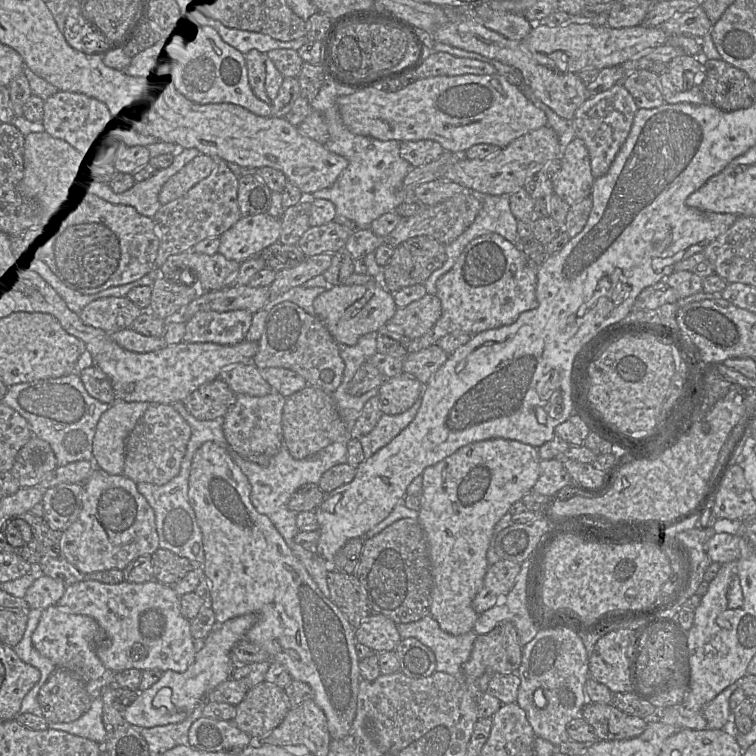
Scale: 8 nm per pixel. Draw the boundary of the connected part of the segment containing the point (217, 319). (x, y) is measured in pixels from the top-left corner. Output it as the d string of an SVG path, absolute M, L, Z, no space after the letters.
M246 310L200 311L185 321L182 342L234 345L245 340L253 314Z

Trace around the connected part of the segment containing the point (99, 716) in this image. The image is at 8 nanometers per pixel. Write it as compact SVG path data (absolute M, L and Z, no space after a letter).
M101 696L93 697L89 710L75 721L69 723L47 723L50 729L64 731L92 740L102 745L102 747L106 739L106 730L103 724L103 700Z

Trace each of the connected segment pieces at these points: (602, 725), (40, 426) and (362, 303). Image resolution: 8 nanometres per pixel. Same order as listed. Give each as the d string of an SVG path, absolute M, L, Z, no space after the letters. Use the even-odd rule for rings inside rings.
M587 703L581 716L594 729L598 740L625 740L639 736L647 726L646 720L626 714L612 704Z
M78 372L12 385L1 402L27 420L34 436L49 443L59 467L77 461L94 461L93 439L96 427L110 405L93 398L86 391Z
M379 279L365 285L329 286L314 299L313 308L333 339L348 346L355 345L361 336L384 327L397 310L393 293Z

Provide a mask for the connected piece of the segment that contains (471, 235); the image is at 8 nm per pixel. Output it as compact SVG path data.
M509 195L480 197L482 208L476 219L457 239L445 245L446 261L425 281L427 294L437 294L437 280L453 267L465 247L475 238L496 233L512 244L518 245L520 240L517 232L518 220L511 213Z

